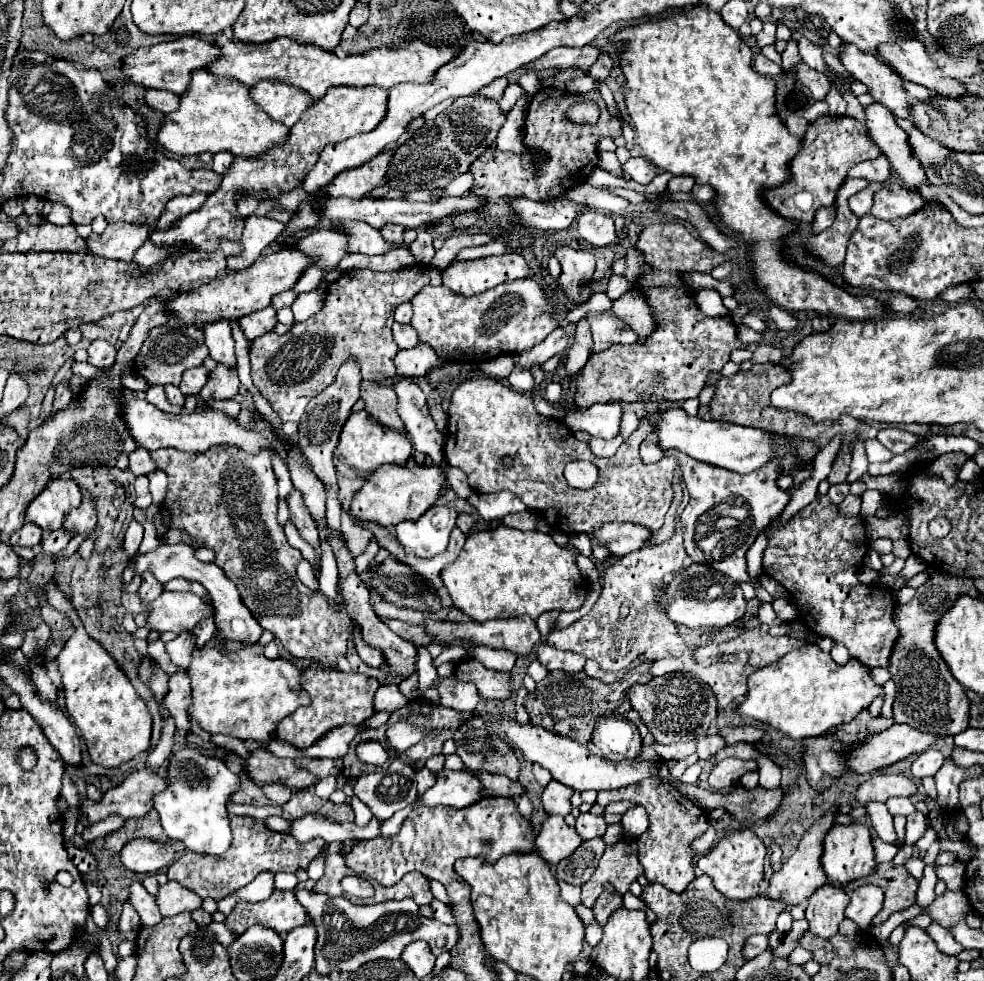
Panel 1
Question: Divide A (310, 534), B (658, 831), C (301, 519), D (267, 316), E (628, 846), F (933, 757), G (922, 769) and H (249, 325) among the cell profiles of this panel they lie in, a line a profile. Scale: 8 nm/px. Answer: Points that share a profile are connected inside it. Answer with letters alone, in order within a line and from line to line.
A C
B
D H
E
F G

